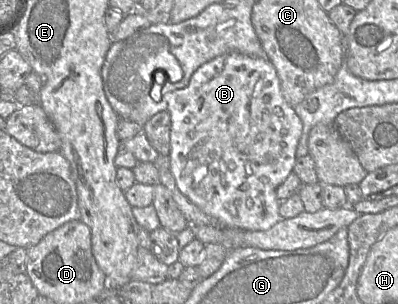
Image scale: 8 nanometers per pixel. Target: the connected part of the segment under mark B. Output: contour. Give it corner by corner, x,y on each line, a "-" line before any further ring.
238,52
218,56
202,64
192,74
186,87
167,93
166,100
168,103
167,111
169,111
171,116
170,170
180,192
205,214
213,217
220,227
265,231
279,222
282,219
279,213
281,201
277,198
276,189
293,172
296,151
303,131
303,123
295,112
294,107
283,97
280,79
271,61
268,58
253,57

